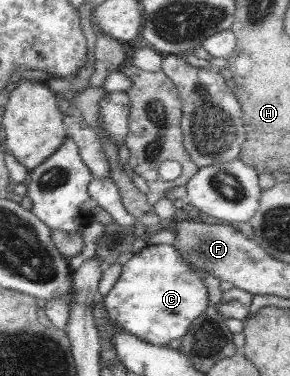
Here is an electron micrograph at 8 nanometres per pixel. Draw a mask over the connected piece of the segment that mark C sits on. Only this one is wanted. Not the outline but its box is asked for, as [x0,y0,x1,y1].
[103,244,208,345]

